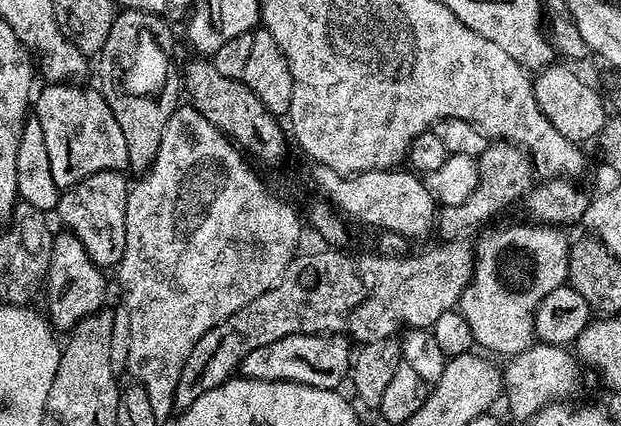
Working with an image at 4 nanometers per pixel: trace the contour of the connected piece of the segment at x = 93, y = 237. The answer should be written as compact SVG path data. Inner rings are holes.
M120 171L91 173L91 177L62 190L61 200L57 202L56 214L61 215L65 222L62 223L64 230L72 231L79 241L83 241L83 249L87 249L91 261L102 269L116 268L127 245L127 197L130 184L125 183L125 177Z

